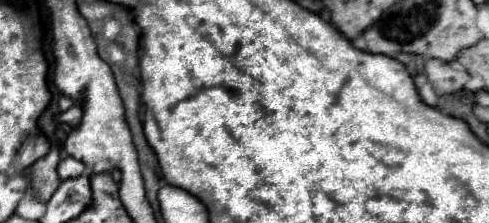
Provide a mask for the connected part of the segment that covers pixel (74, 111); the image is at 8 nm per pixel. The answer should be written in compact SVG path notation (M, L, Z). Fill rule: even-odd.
M75 104L75 106L71 106L67 112L63 112L61 114L61 120L65 120L69 126L73 126L73 128L77 128L79 126L79 120L83 118L83 106L81 104Z

